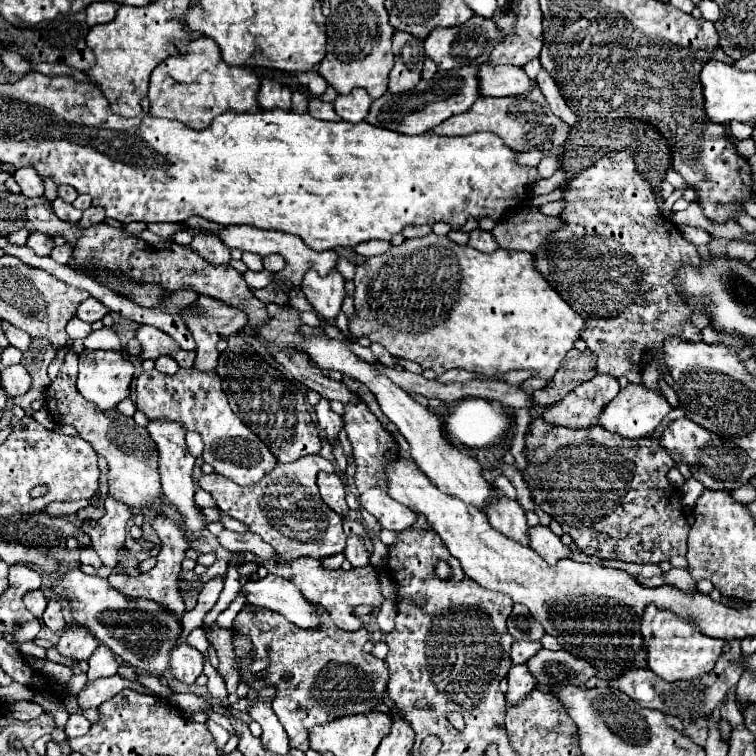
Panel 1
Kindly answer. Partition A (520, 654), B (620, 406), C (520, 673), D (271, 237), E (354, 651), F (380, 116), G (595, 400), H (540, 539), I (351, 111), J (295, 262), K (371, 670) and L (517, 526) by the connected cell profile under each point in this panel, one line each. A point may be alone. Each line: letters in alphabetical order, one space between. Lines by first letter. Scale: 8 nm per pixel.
A
B
C
D J
E K
F
G
H
I
L

